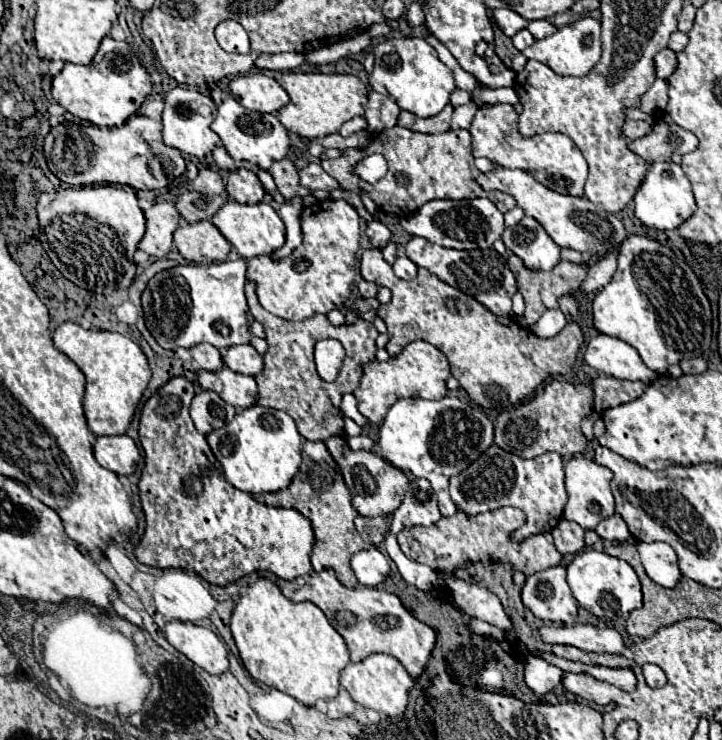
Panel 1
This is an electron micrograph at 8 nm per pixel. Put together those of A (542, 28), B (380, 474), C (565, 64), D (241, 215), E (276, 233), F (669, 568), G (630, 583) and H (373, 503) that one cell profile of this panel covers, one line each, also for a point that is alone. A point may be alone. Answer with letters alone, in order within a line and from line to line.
A
B H
C
D E
F
G

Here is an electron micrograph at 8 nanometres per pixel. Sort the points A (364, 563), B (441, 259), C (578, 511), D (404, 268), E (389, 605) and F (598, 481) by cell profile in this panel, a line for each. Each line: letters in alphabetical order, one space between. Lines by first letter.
A
B
C F
D
E

